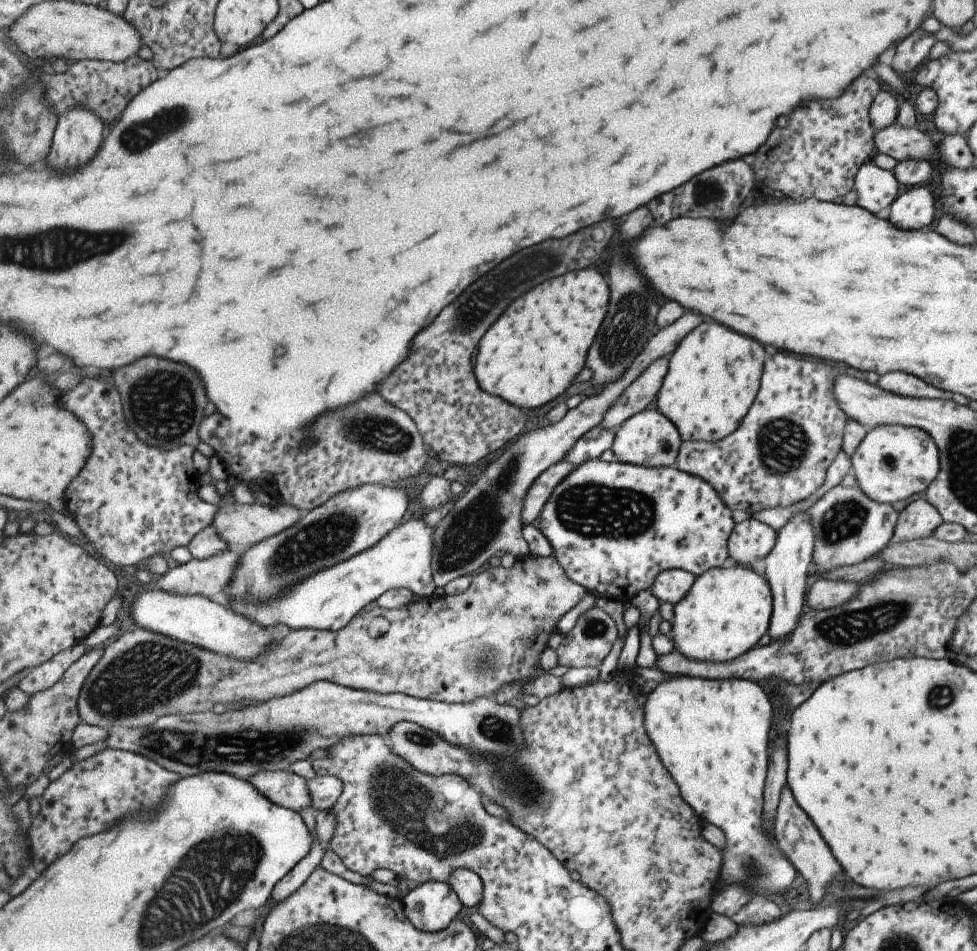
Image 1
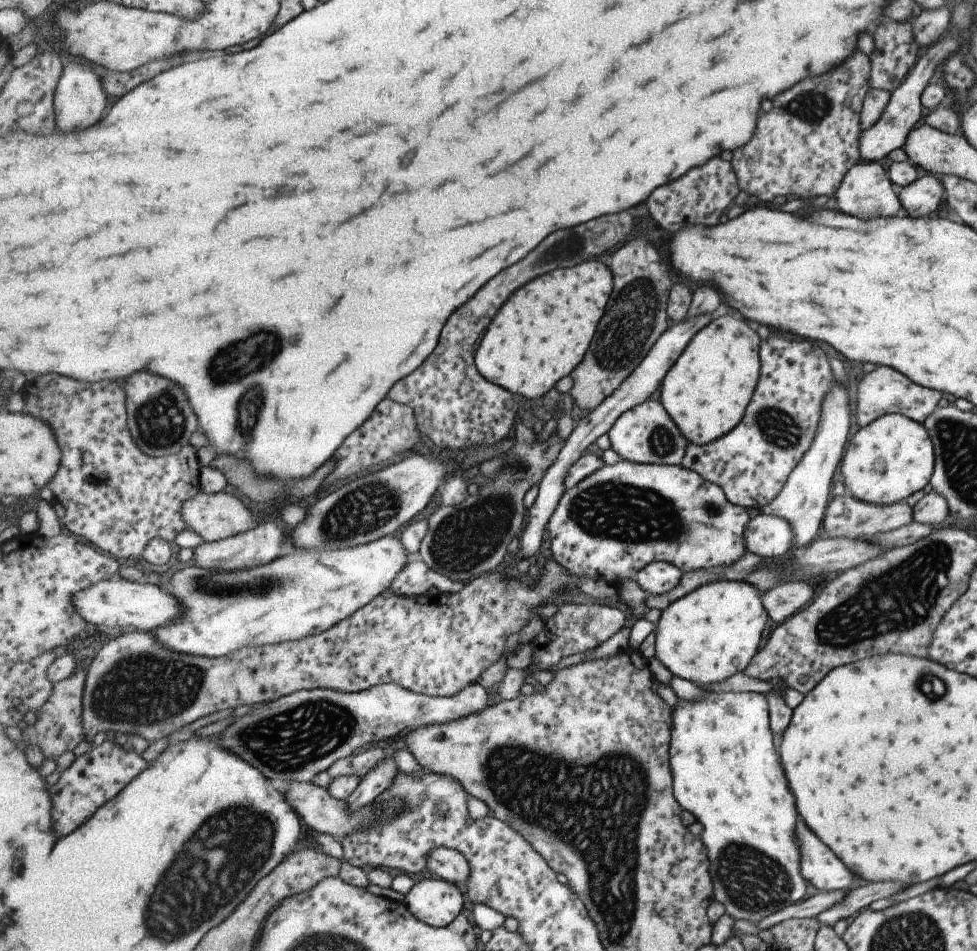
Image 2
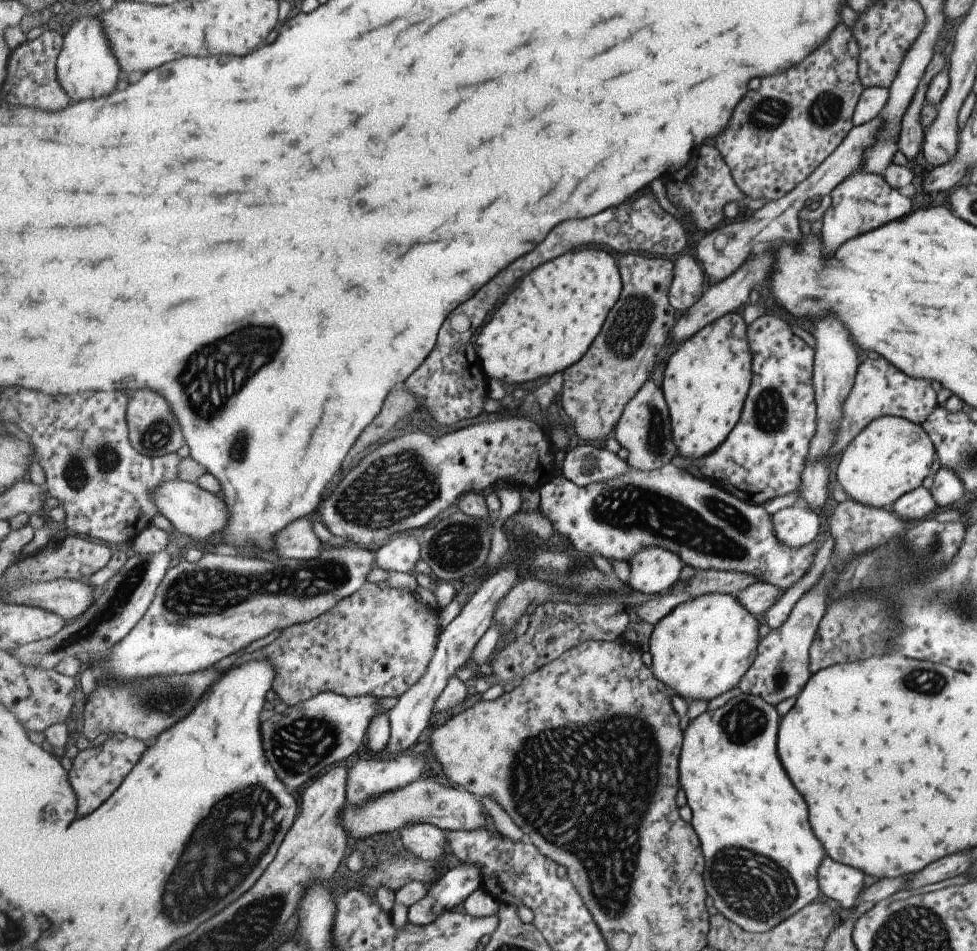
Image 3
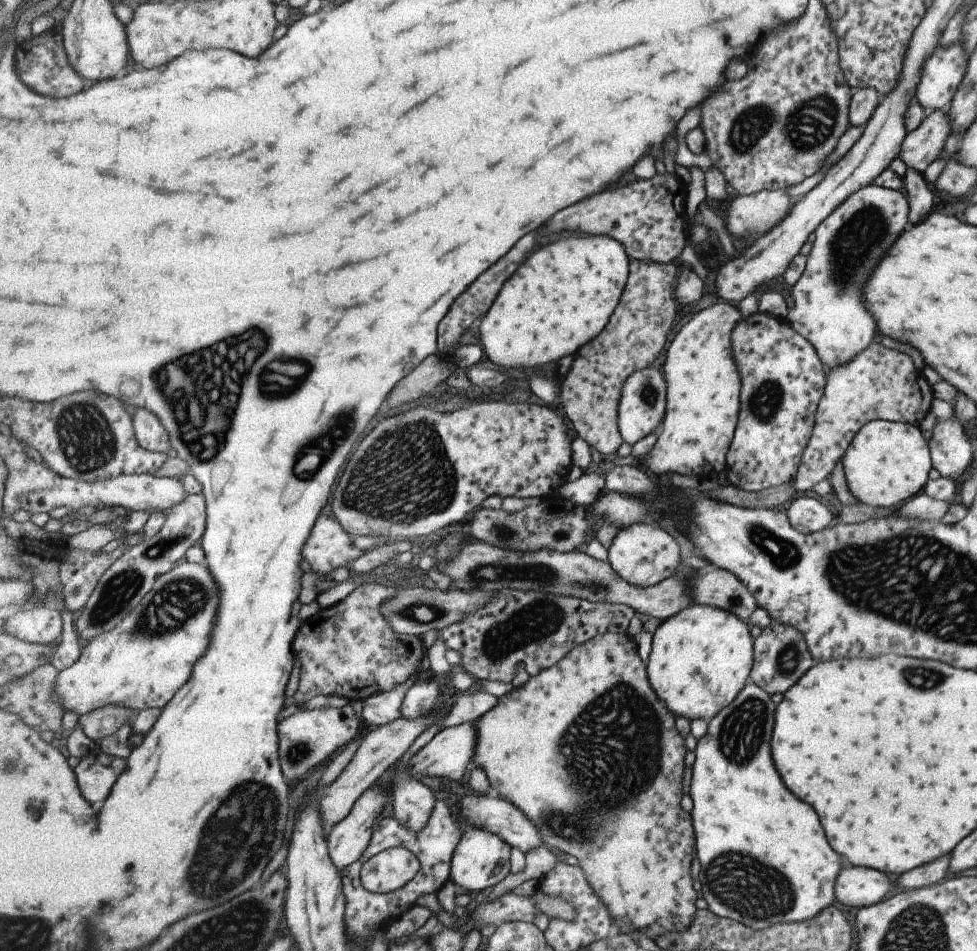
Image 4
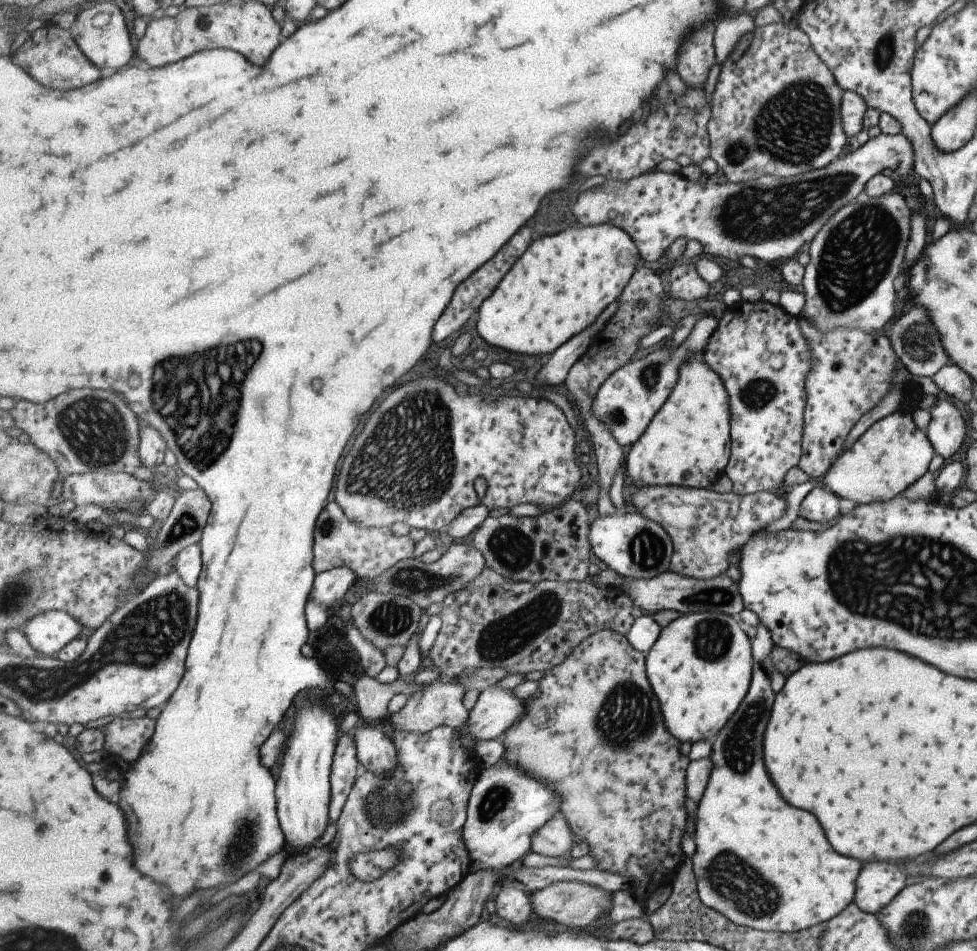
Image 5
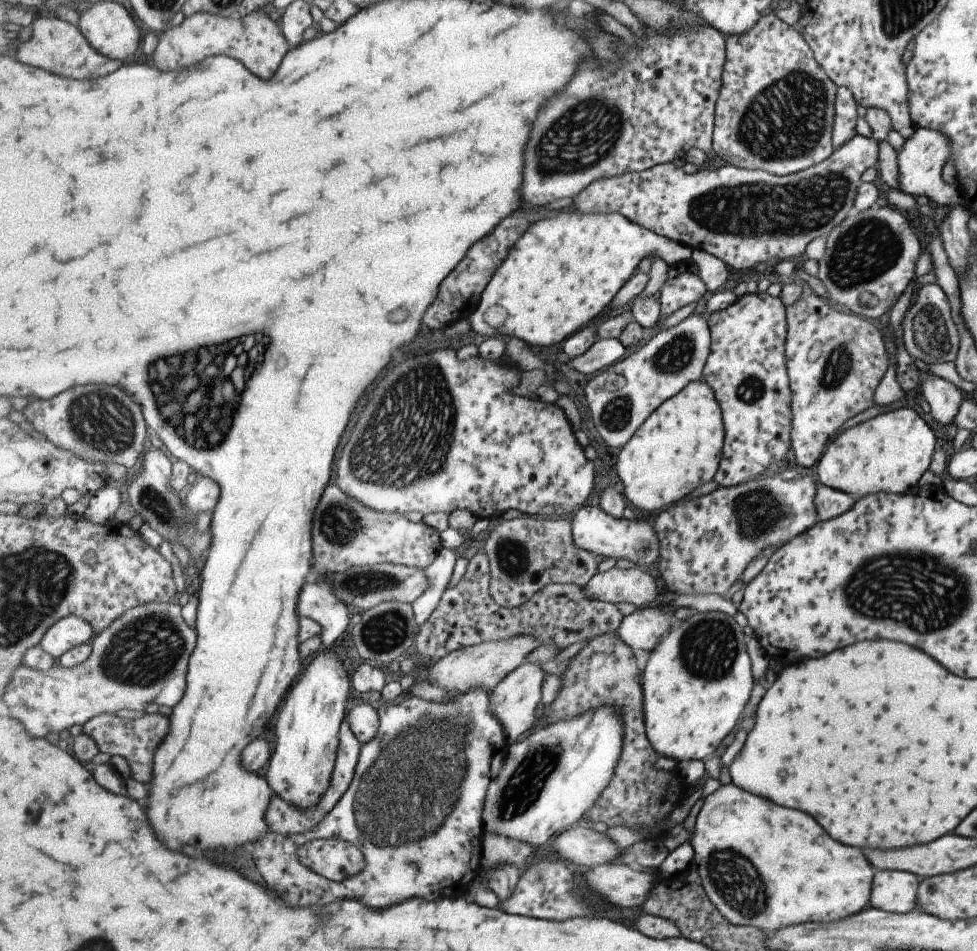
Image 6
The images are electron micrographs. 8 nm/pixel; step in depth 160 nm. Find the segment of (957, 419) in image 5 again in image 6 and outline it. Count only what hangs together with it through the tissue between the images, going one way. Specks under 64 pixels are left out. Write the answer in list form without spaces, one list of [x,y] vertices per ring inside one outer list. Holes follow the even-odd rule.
[[[932,374],[922,376],[919,387],[921,397],[929,405],[931,418],[940,425],[953,423],[961,404],[960,390]]]

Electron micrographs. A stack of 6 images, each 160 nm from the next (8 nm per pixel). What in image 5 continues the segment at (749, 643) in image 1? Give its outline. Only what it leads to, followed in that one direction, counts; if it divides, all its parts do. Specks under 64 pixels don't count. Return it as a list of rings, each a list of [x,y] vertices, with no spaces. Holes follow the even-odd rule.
[[[698,612],[683,615],[662,628],[658,641],[646,655],[646,668],[653,690],[657,693],[669,732],[681,742],[700,739],[713,741],[716,734],[739,711],[748,695],[751,652],[746,627],[735,615],[724,612]]]

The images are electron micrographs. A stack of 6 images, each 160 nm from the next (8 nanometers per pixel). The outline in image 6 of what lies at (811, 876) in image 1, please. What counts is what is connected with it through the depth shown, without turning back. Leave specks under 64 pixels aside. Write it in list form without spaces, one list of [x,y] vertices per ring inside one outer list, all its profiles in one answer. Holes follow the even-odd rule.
[[[897,869],[873,870],[868,906],[888,913],[906,913],[916,903],[917,876]]]

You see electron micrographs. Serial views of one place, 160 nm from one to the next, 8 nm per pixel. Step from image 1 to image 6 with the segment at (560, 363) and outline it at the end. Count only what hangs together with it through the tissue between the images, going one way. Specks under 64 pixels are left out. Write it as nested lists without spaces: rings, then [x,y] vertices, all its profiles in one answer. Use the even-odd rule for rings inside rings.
[[[563,208],[561,214],[558,213],[555,218],[535,222],[530,228],[499,267],[493,280],[485,288],[476,311],[469,316],[470,329],[473,332],[488,337],[495,336],[495,333],[507,334],[531,346],[563,344],[564,340],[591,324],[603,312],[607,312],[608,306],[621,288],[638,272],[643,258],[659,257],[665,259],[669,266],[673,266],[693,256],[690,246],[658,235],[635,224],[621,213],[585,214],[576,209],[569,214],[566,208]]]

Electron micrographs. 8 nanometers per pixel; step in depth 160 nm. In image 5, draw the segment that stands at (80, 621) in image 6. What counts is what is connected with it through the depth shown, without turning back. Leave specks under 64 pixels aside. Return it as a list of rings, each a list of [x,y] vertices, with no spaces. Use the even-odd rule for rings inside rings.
[[[52,610],[29,619],[24,633],[45,657],[55,657],[81,634],[82,624],[68,612]]]

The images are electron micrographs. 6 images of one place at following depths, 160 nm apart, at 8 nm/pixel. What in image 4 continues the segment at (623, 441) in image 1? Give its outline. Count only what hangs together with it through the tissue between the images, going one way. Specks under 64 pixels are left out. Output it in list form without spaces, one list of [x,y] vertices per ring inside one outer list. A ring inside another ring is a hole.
[[[649,367],[632,374],[625,383],[620,400],[620,431],[624,442],[631,446],[655,432],[666,418],[668,384],[665,374]]]

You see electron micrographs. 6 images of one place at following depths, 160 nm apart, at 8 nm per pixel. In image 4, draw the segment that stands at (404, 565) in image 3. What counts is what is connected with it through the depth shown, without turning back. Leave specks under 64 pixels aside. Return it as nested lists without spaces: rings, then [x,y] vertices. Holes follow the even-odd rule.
[[[407,540],[385,543],[384,545],[370,549],[363,556],[354,560],[349,565],[349,568],[352,570],[353,575],[355,573],[363,574],[363,572],[371,572],[371,570],[379,568],[381,564],[385,565],[392,559],[395,559],[396,556],[399,556],[399,554],[409,552],[409,550],[413,550],[413,546]]]

